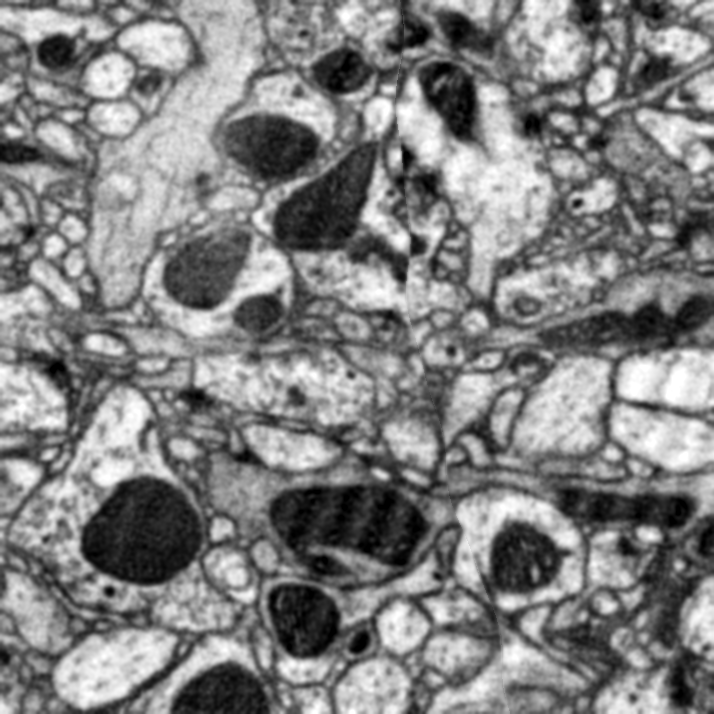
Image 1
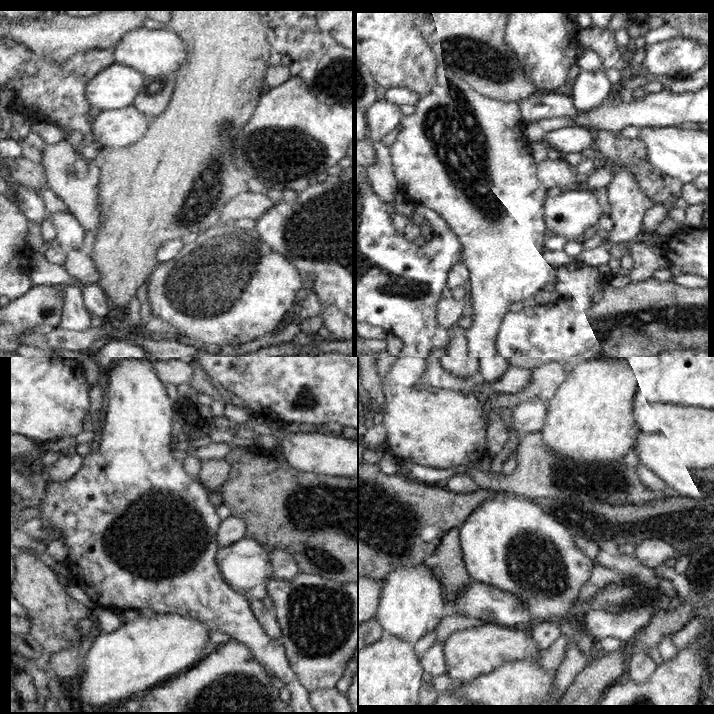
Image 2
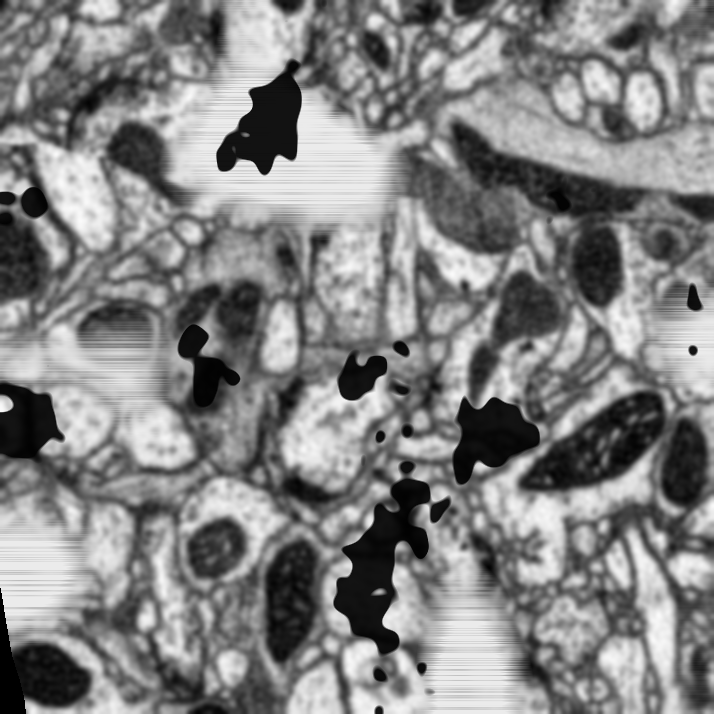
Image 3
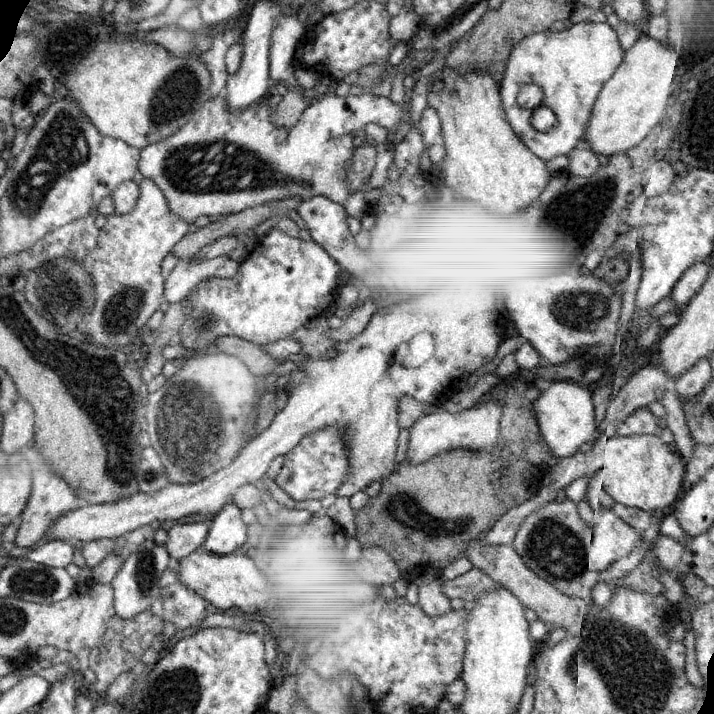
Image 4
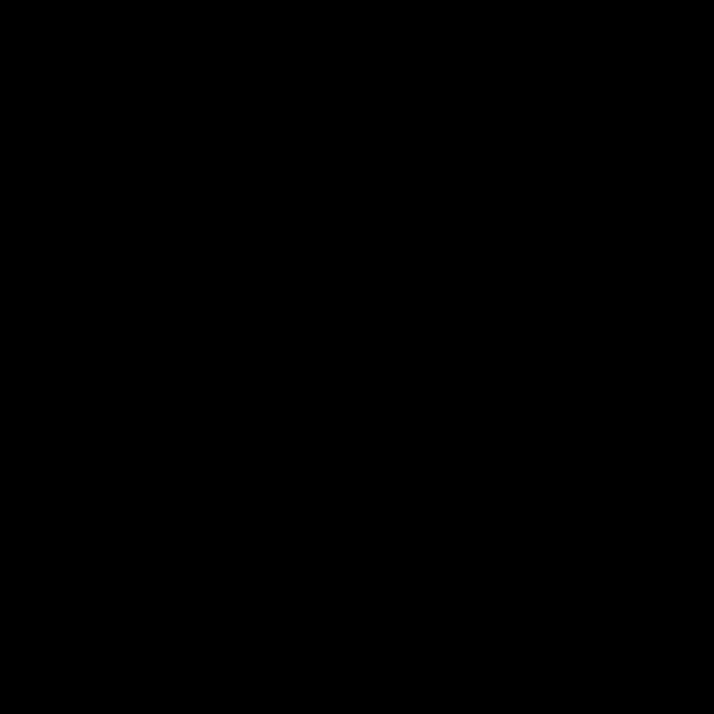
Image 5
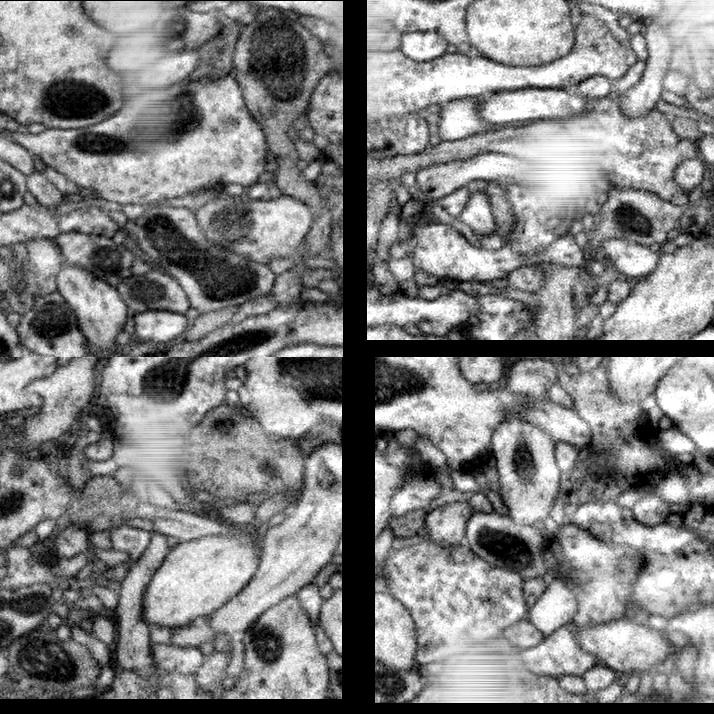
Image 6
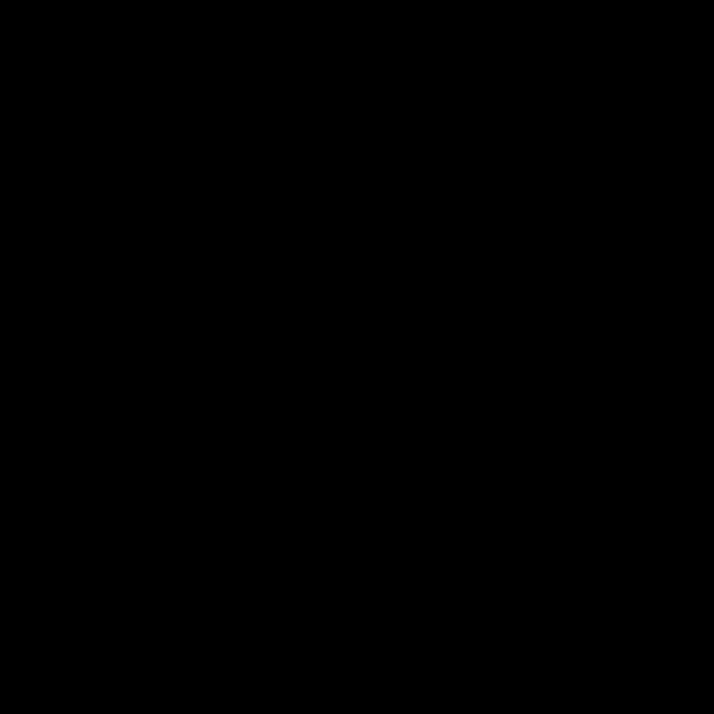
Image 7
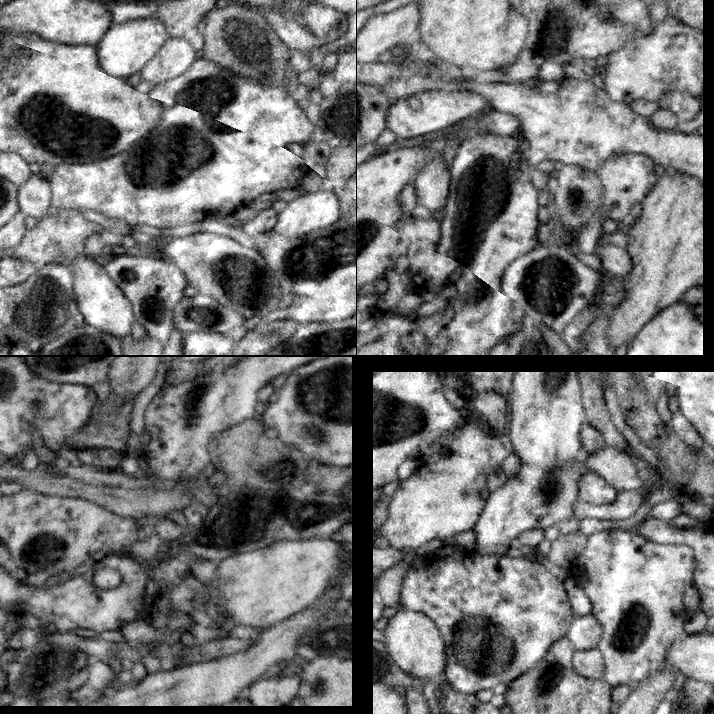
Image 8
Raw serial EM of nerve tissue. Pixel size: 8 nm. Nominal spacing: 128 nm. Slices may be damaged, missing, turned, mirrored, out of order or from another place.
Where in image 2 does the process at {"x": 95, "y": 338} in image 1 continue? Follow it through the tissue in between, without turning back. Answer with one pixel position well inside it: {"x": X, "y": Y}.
{"x": 125, "y": 355}

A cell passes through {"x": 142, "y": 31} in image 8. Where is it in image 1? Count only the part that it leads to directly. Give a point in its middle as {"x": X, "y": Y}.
{"x": 109, "y": 77}

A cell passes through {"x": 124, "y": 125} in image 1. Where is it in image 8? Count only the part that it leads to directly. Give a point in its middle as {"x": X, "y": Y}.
{"x": 176, "y": 56}

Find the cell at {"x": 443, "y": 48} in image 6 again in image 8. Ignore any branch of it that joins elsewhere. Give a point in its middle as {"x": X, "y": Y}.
{"x": 383, "y": 32}

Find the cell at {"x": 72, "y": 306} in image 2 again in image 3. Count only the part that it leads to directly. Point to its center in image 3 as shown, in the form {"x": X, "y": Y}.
{"x": 351, "y": 70}

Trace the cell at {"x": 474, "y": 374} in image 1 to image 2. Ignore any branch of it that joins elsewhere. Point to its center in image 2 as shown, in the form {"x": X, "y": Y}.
{"x": 546, "y": 380}

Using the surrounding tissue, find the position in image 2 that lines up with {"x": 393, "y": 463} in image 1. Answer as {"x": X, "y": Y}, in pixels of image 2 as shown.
{"x": 399, "y": 455}

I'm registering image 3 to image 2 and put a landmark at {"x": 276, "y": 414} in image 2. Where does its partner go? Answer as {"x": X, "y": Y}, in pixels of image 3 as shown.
{"x": 318, "y": 267}

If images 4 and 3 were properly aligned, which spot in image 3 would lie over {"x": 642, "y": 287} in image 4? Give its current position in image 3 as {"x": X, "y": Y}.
{"x": 181, "y": 570}

